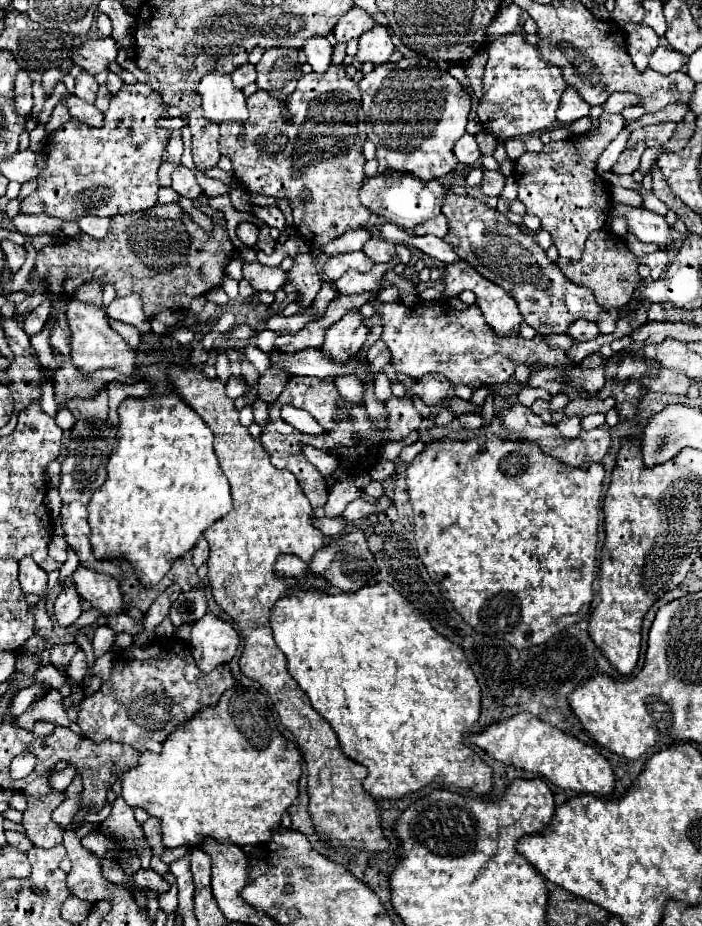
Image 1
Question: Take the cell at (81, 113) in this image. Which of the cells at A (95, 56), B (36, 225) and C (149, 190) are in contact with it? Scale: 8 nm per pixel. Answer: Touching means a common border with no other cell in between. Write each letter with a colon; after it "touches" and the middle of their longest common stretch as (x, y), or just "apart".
A: apart
B: apart
C: touches (89, 124)

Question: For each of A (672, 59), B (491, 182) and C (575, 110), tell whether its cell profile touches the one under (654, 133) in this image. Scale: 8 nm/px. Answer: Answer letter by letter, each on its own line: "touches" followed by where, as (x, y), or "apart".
A: apart
B: apart
C: apart

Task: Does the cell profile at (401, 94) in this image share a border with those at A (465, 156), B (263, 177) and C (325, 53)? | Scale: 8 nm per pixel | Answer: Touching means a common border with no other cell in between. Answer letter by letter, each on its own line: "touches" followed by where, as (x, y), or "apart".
A: touches (454, 145)
B: touches (362, 110)
C: apart

